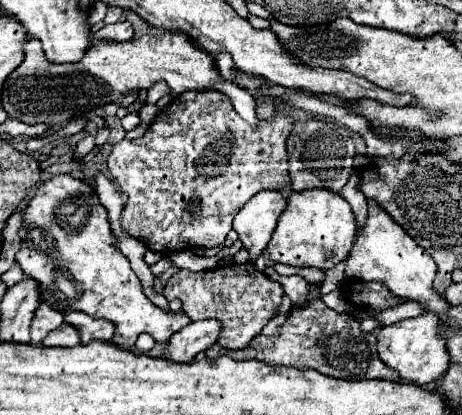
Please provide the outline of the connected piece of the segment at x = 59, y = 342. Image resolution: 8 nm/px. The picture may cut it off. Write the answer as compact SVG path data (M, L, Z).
M62 324L60 328L52 330L42 342L40 346L44 348L72 348L72 346L78 346L80 344L80 334L76 334L74 326L68 326L68 324Z

